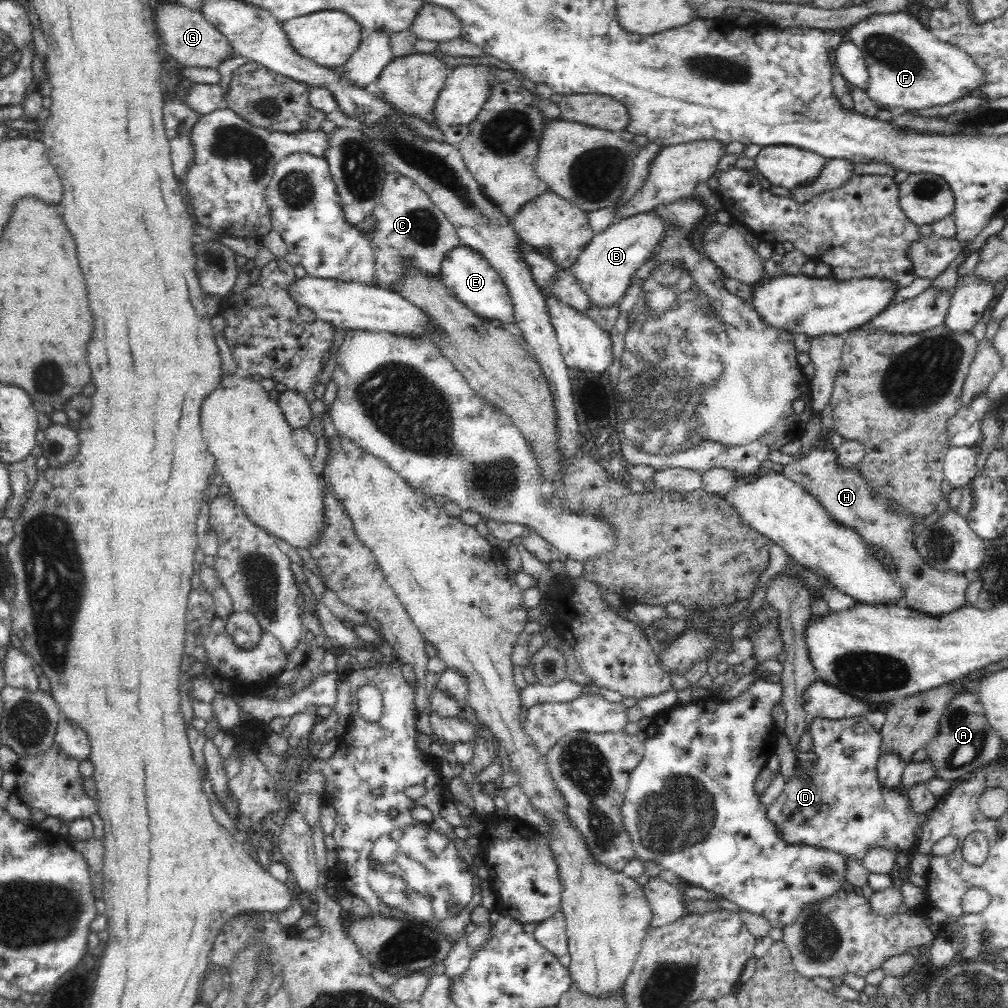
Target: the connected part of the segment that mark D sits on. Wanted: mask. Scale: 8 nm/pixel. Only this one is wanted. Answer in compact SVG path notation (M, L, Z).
M865 716L826 720L818 717L810 720L808 731L812 737L812 748L808 752L815 754L813 762L794 764L790 778L785 787L771 805L766 807L766 817L774 823L778 835L789 845L806 845L832 851L846 858L862 862L870 849L884 849L898 854L907 854L915 847L918 834L929 818L929 811L911 810L909 797L902 787L888 788L877 779L877 762L881 755L882 735Z

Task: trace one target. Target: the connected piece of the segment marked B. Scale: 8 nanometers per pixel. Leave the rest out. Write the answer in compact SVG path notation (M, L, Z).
M642 212L616 219L592 237L570 269L594 305L604 308L618 304L624 298L637 270L656 252L665 235L665 225L666 221L662 221L658 213Z

